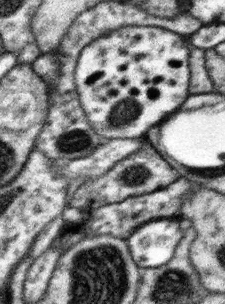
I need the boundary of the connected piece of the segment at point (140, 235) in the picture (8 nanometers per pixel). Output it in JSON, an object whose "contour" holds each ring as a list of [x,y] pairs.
{"contour":[[[163,218],[142,225],[130,235],[128,243],[137,266],[146,270],[168,263],[184,235],[180,223],[179,218]]]}

